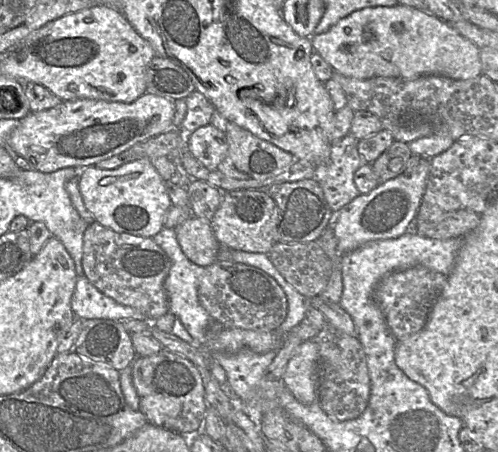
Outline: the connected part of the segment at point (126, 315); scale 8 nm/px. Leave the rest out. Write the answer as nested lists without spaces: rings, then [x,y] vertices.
[[[85,275],[78,276],[71,306],[76,317],[86,319],[139,319],[144,316],[138,310],[118,303],[99,291]]]

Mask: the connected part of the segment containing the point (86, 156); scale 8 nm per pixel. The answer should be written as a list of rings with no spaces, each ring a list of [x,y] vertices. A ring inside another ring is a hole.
[[[144,93],[137,100],[132,103],[122,103],[122,102],[108,102],[103,100],[94,99],[76,99],[70,101],[63,101],[48,110],[39,112],[29,112],[24,118],[20,120],[19,126],[13,130],[10,135],[9,143],[14,151],[26,159],[32,166],[32,169],[43,173],[50,173],[57,171],[62,168],[75,167],[75,168],[87,168],[88,166],[95,166],[98,162],[110,158],[114,155],[120,154],[121,152],[129,149],[137,143],[144,142],[148,139],[156,137],[173,127],[173,117],[175,113],[175,100],[171,100],[162,96],[155,94]]]

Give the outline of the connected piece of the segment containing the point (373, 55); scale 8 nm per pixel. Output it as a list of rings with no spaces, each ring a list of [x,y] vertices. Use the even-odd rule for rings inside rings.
[[[405,5],[364,8],[342,18],[327,32],[310,38],[314,52],[334,71],[356,79],[438,75],[469,80],[482,75],[480,49],[451,24],[419,8]]]

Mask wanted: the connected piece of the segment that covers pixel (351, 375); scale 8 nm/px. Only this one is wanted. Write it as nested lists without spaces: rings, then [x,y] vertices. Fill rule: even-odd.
[[[330,324],[324,326],[312,340],[318,345],[317,402],[327,415],[338,421],[359,417],[368,405],[371,391],[367,358],[360,340]]]

